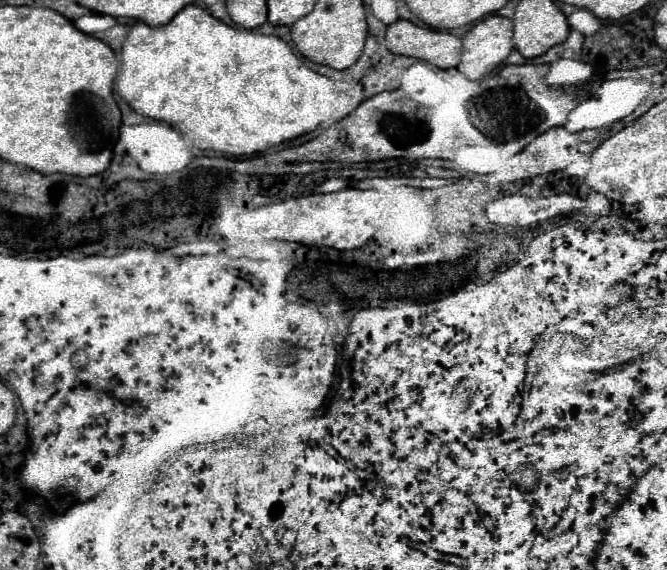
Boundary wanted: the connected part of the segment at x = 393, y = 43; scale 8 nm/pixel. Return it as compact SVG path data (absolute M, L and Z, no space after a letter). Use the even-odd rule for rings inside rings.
M396 20L388 26L386 48L392 54L414 56L440 68L460 64L462 40L448 32L436 32L412 24L410 20Z

